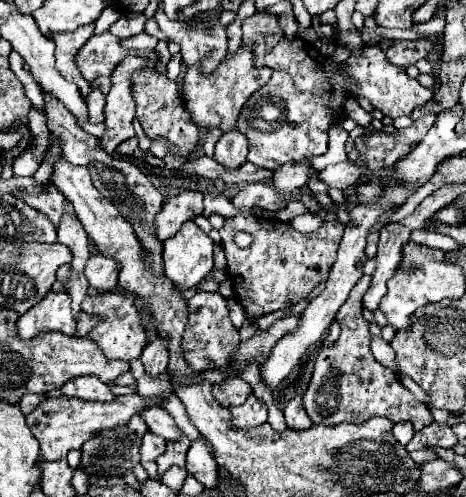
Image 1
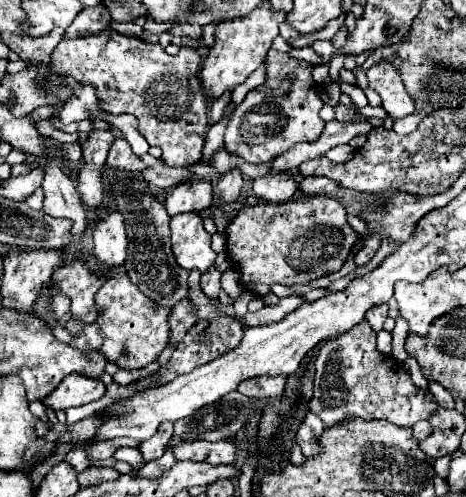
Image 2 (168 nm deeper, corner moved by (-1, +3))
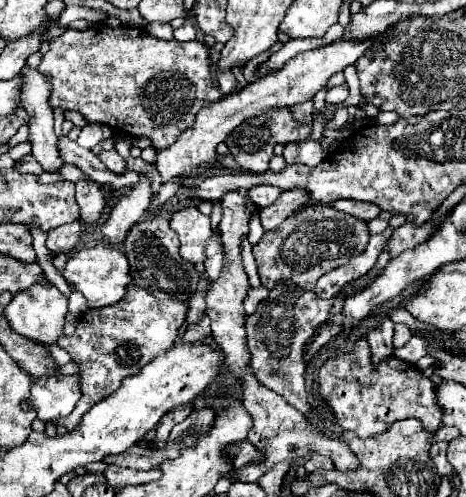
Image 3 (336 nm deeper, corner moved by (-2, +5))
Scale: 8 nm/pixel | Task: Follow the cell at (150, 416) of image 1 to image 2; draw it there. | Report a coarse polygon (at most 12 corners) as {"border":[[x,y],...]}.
{"border":[[228,441],[182,443],[174,447],[178,461],[236,463],[238,447]]}

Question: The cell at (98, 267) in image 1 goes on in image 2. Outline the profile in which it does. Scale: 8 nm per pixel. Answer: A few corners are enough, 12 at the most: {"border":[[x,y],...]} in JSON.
{"border":[[122,213],[94,227],[100,267],[122,265],[128,239]]}

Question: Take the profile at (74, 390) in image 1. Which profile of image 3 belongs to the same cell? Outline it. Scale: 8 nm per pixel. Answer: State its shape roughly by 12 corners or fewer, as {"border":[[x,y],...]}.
{"border":[[79,375],[41,379],[29,407],[41,421],[67,417],[81,399]]}

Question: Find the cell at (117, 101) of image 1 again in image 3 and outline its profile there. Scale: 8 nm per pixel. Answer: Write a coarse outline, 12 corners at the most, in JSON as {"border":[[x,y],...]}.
{"border":[[93,179],[77,185],[81,221],[95,223],[105,207],[105,191]]}

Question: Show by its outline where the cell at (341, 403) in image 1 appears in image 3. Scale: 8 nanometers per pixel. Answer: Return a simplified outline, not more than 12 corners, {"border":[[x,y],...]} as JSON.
{"border":[[365,337],[321,365],[319,393],[361,439],[421,419],[437,431],[433,381],[413,363],[373,365]]}

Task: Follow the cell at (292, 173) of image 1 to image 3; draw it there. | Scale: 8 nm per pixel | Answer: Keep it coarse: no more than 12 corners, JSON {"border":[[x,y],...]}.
{"border":[[257,185],[247,193],[257,207],[267,207],[279,199],[281,189]]}

